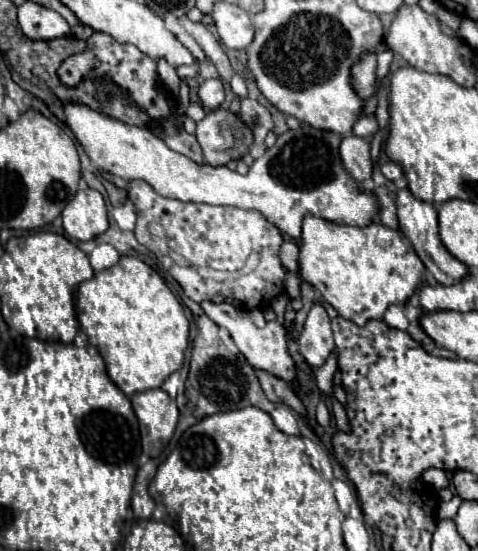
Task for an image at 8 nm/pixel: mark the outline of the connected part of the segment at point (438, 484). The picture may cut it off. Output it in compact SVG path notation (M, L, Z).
M430 468L424 472L424 482L428 482L434 490L442 490L442 488L448 488L450 482L446 478L446 472L444 470L436 470L436 468Z

